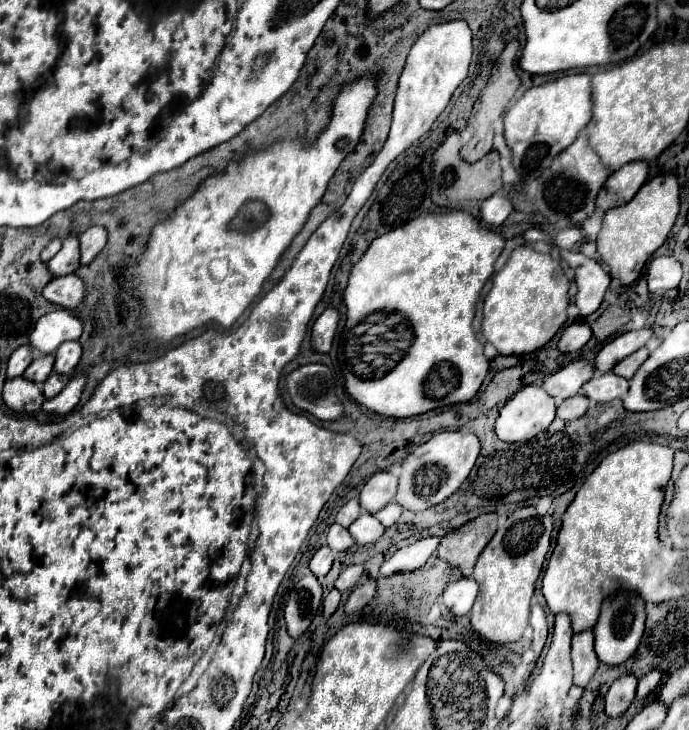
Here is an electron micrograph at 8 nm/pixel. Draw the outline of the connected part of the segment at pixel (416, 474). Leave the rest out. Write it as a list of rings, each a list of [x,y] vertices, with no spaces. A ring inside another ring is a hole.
[[[441,431],[433,435],[427,443],[419,445],[403,463],[403,473],[399,479],[399,489],[395,501],[409,511],[425,511],[437,503],[443,503],[453,495],[459,485],[467,479],[479,457],[481,445],[477,435],[461,431]]]

